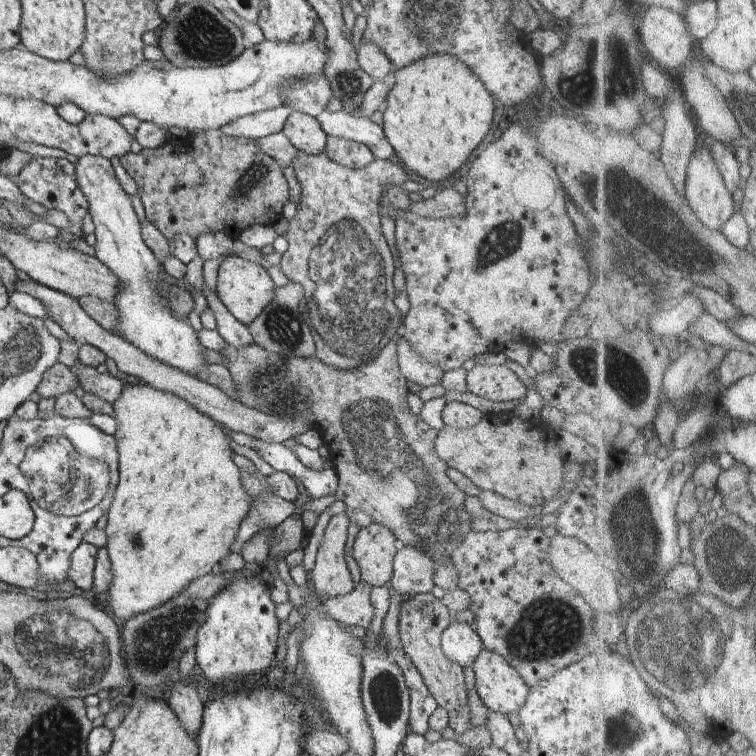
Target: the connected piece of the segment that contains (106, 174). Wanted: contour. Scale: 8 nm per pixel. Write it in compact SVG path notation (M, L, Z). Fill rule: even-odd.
M102 156L78 157L75 178L86 198L88 212L95 227L96 257L118 280L118 294L114 298L119 311L116 334L148 357L197 378L197 370L208 365L203 358L203 350L206 348L199 343L197 332L189 324L188 318L184 322L172 314L170 307L160 304L161 296L166 298L166 294L156 292L154 280L170 283L160 276L160 272L164 272L163 267L142 239L140 220L134 211L130 195L124 192L116 178L111 161Z

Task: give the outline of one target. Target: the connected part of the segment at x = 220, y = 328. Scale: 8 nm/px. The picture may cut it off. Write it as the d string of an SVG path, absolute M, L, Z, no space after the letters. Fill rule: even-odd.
M205 282L200 286L200 289L208 301L209 308L212 309L212 314L217 321L217 331L224 341L240 350L243 350L244 346L249 346L253 343L247 326L227 310L227 307L219 300L217 292L212 292Z

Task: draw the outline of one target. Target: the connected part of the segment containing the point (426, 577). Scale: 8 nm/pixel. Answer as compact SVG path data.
M400 544L393 561L393 576L388 585L399 595L431 593L434 588L436 560L420 546Z

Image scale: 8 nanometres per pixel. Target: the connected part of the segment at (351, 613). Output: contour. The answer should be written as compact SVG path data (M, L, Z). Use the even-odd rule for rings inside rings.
M359 581L349 594L328 598L324 604L328 616L340 624L356 625L368 630L375 618L371 588L365 581Z

